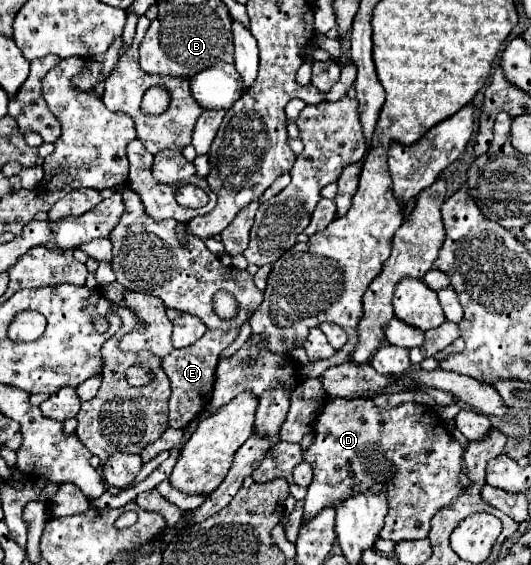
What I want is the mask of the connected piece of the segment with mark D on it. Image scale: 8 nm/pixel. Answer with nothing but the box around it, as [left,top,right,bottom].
[303,398,465,542]

